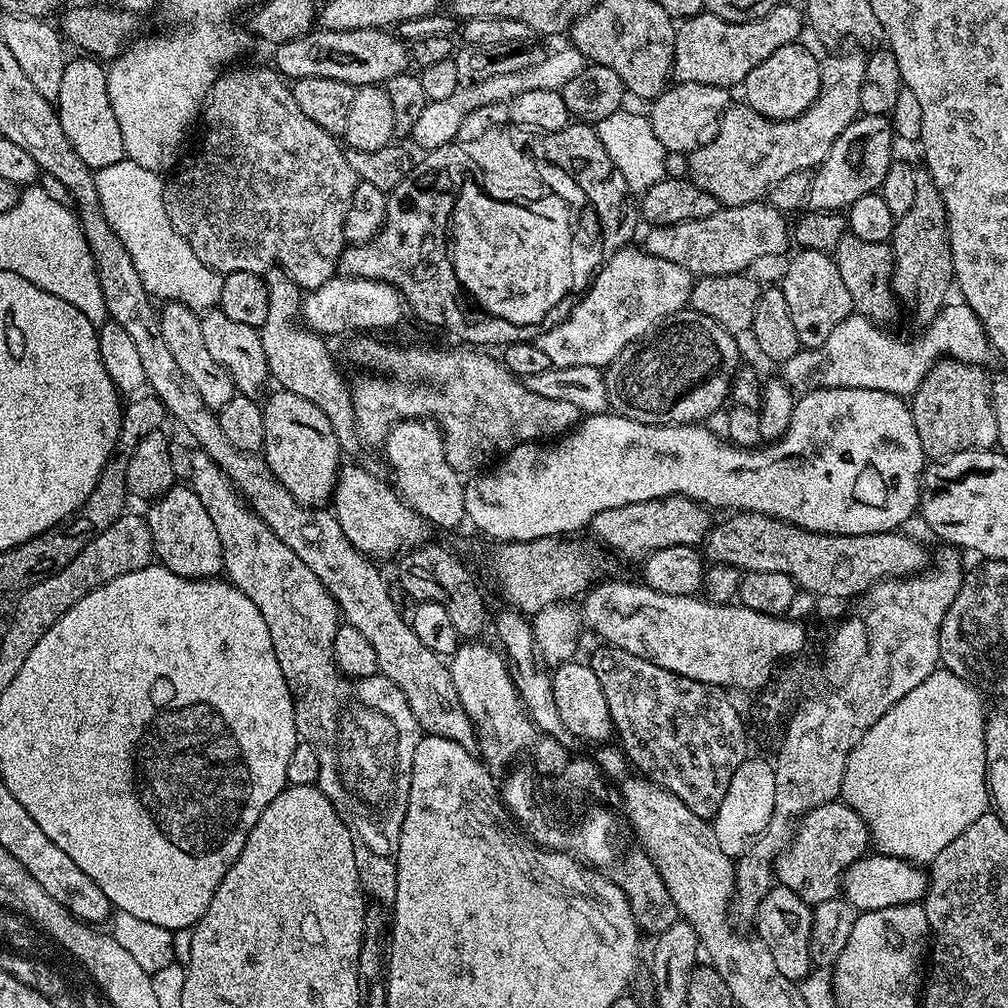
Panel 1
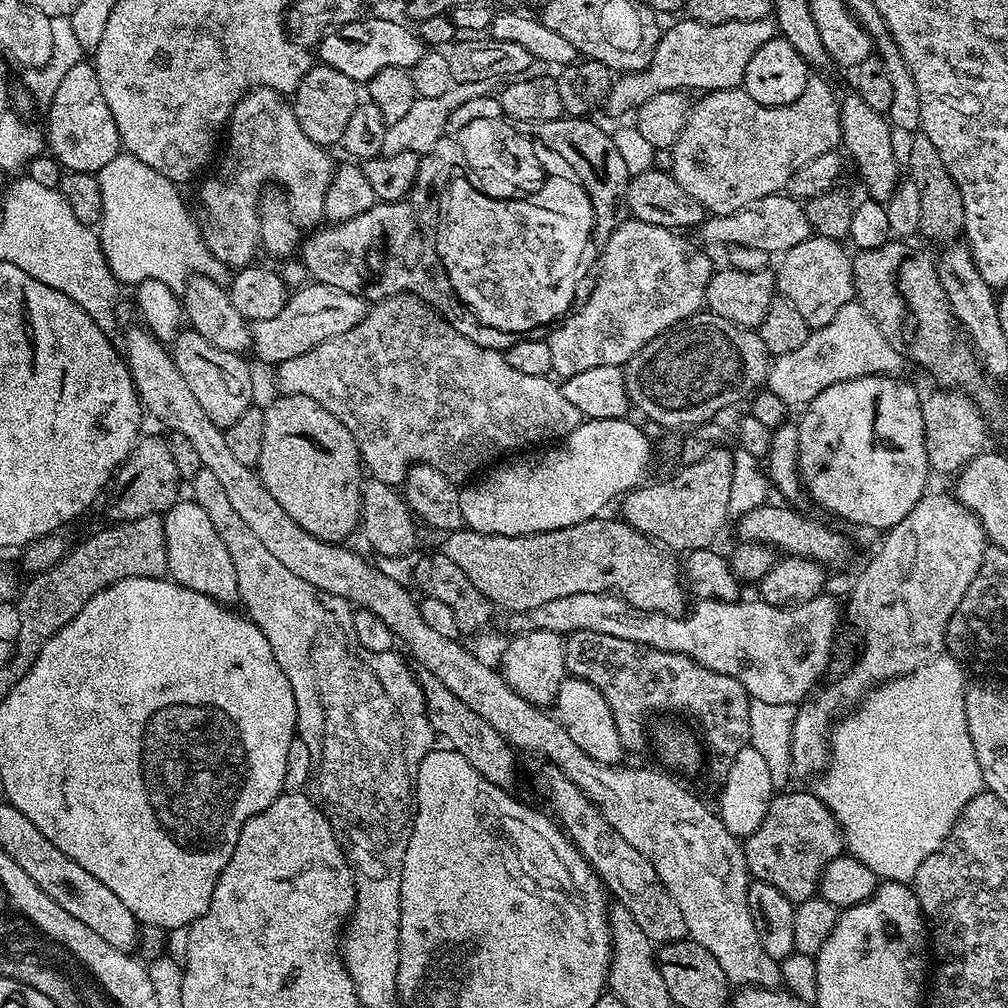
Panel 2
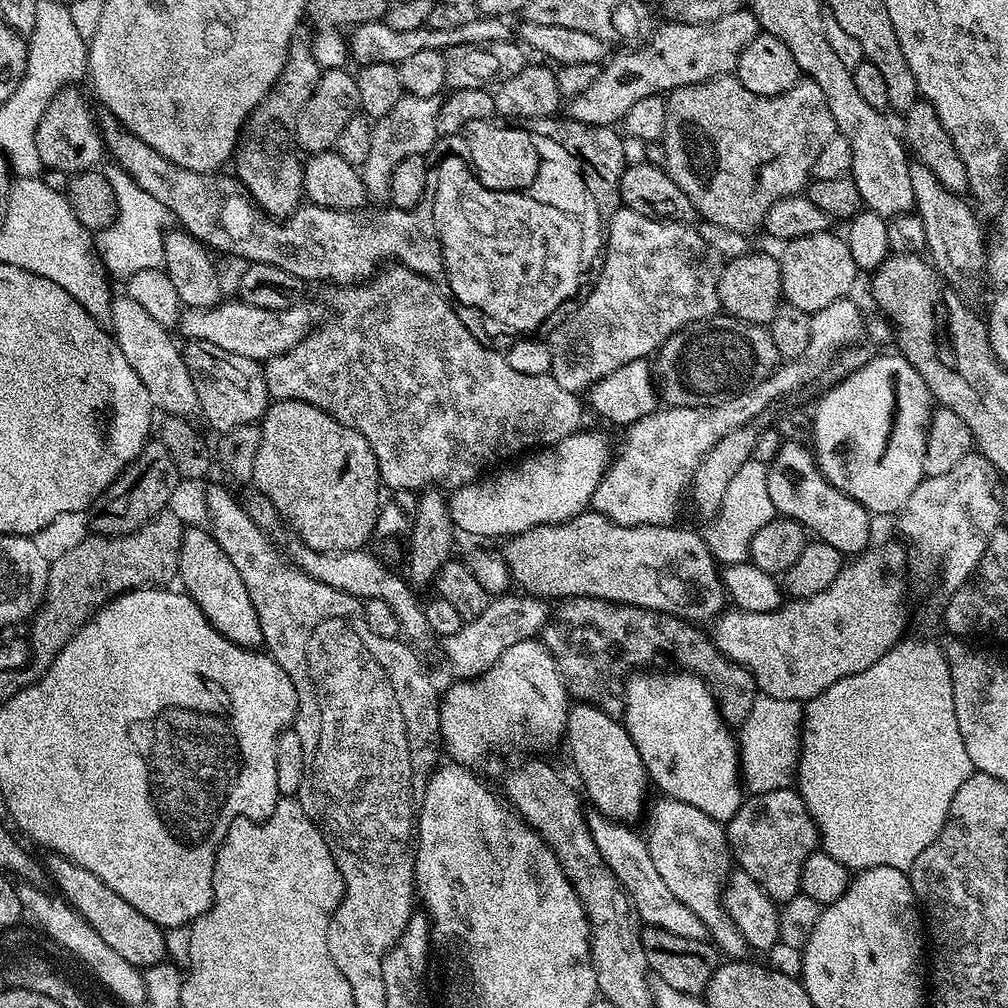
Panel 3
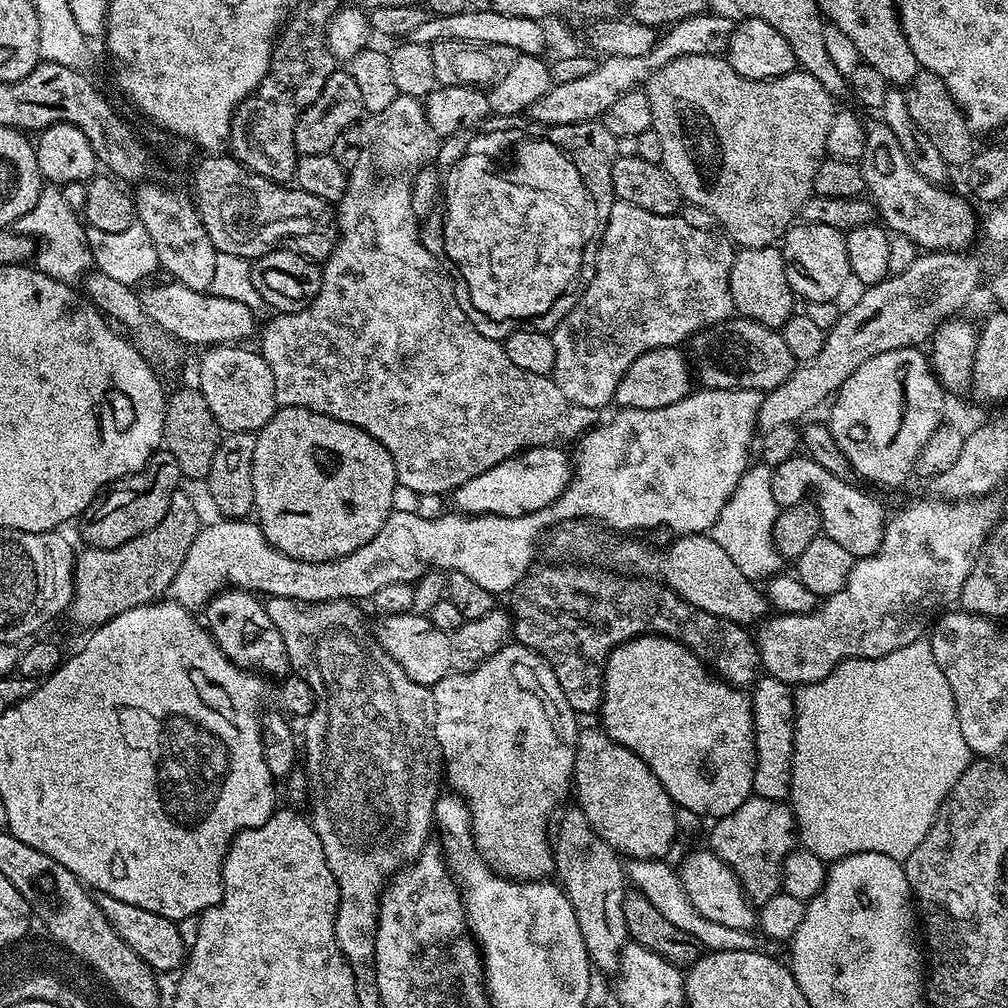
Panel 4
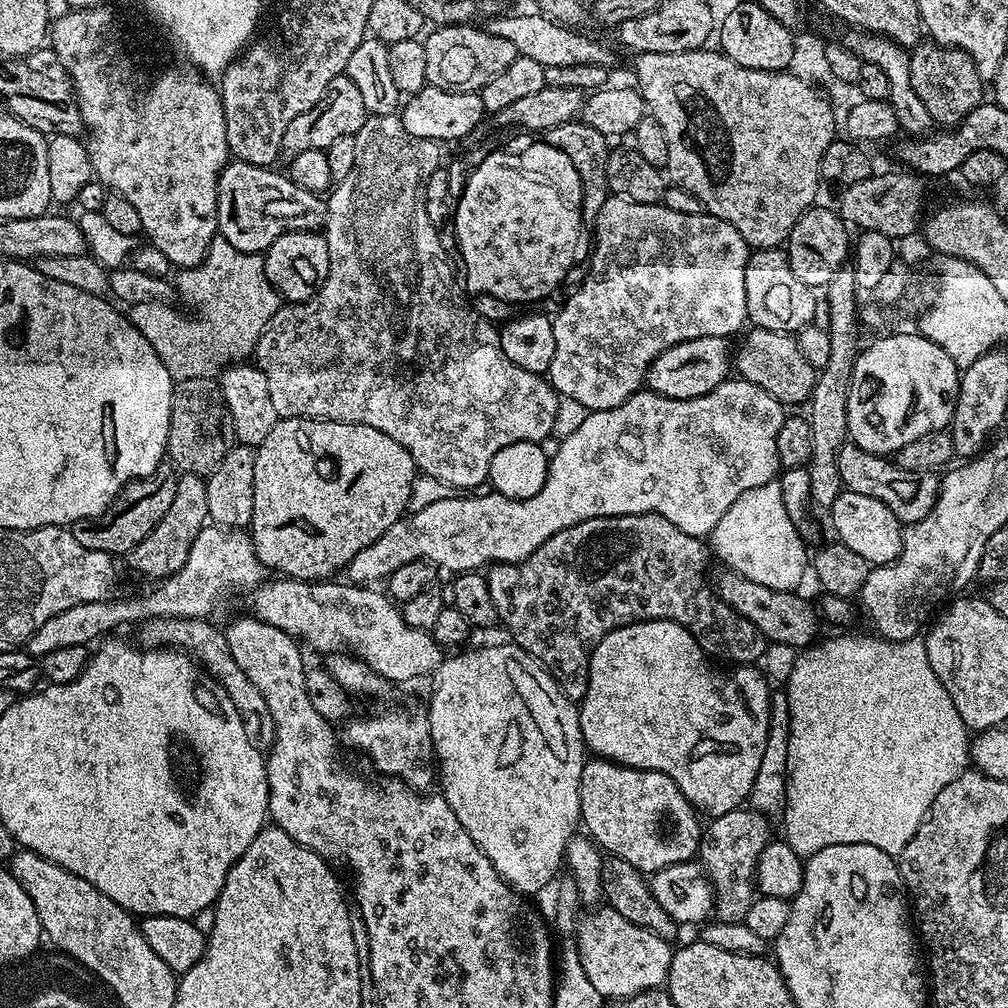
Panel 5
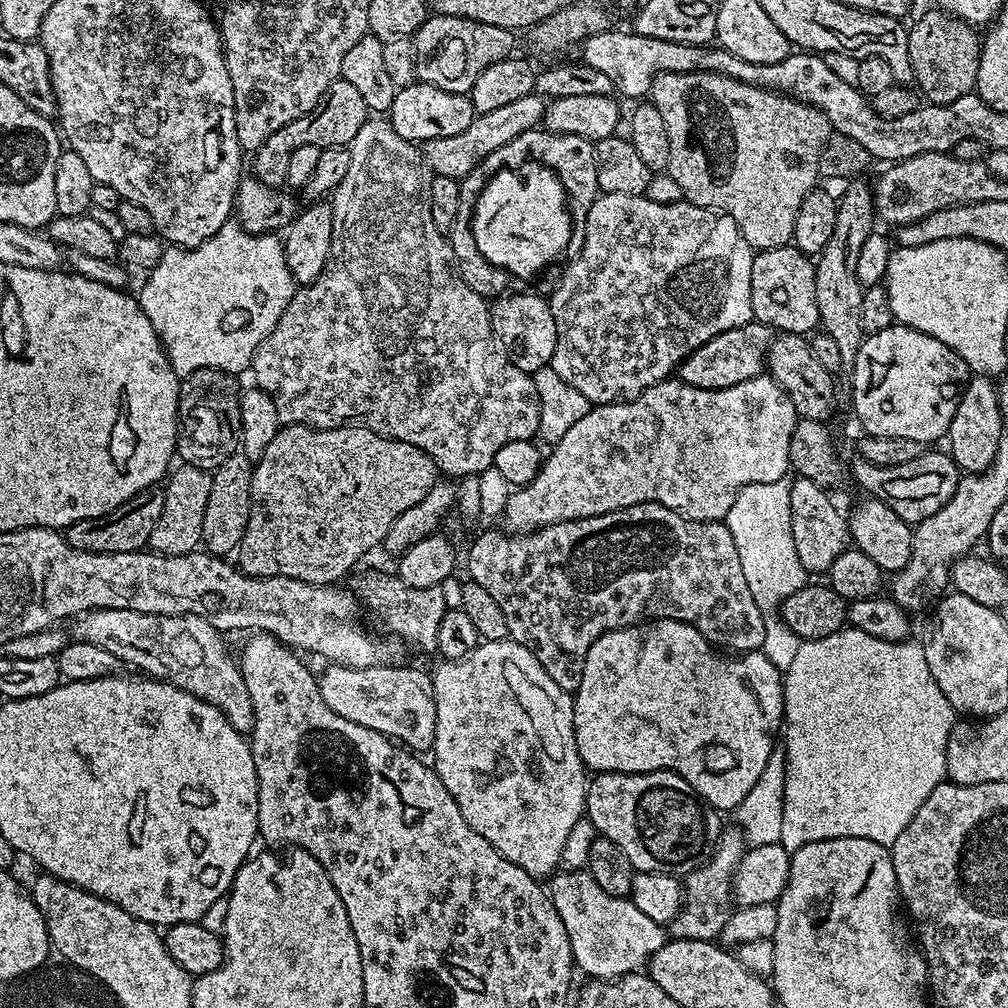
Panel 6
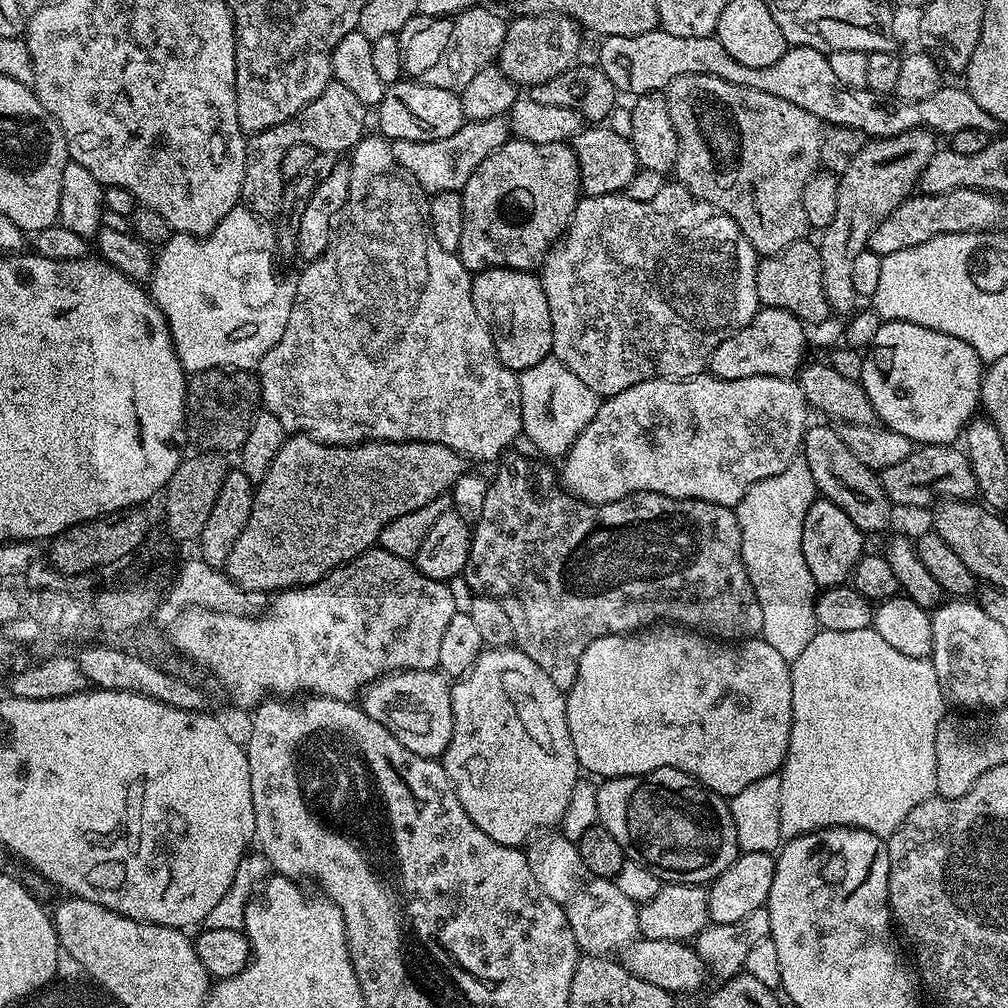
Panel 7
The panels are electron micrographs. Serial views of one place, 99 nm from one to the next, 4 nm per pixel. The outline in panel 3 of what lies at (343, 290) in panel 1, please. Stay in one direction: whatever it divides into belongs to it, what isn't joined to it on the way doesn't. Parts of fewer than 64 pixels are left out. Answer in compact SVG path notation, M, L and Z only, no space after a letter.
M241 300L223 301L213 308L185 309L178 330L186 340L204 340L230 353L261 362L292 349L311 331L310 314L299 304L286 310L265 310Z

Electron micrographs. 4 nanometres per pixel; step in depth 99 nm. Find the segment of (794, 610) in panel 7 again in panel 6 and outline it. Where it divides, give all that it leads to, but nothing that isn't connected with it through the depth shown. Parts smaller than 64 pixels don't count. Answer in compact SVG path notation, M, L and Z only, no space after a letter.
M787 479L746 486L738 494L734 506L730 506L726 517L730 534L734 534L734 546L738 546L742 574L746 574L750 594L754 594L754 602L758 602L765 615L766 638L762 651L781 670L787 670L790 662L794 662L802 641L777 613L781 611L784 600L802 590L806 583L804 567L802 562L798 562L798 550L794 550L791 490L792 485Z

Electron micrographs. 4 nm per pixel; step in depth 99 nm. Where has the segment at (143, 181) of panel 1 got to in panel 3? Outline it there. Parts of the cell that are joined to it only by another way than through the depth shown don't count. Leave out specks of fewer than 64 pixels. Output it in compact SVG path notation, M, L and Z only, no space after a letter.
M109 166L103 169L103 173L114 190L116 217L111 226L95 233L94 237L96 253L109 277L127 278L137 274L138 270L161 267L164 262L164 233L170 224L170 213L166 206L162 206L158 198L146 194L146 190L142 190L142 186L138 186L138 182L134 182L130 174L126 174L126 170Z

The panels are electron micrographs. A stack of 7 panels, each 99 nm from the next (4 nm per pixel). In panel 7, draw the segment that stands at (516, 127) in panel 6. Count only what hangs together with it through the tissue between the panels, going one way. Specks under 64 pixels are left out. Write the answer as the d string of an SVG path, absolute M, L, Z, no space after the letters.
M490 118L488 121L469 120L450 138L438 138L434 142L414 142L413 140L394 140L390 147L394 158L416 179L425 193L460 192L466 186L470 174L494 154L510 139L507 119Z

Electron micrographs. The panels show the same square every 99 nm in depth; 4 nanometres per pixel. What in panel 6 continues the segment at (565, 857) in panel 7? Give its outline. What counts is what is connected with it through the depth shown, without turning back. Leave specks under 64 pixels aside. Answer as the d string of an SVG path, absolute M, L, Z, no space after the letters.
M560 870L551 877L551 880L551 902L562 918L562 926L566 926L575 967L579 971L581 968L586 974L585 977L595 980L616 980L619 976L640 972L647 965L652 953L666 942L666 932L661 925L646 918L646 914L642 914L642 910L638 910L638 906L634 906L631 899L606 894L606 890L602 890L602 886L598 886L598 882L594 882L594 878L586 870Z

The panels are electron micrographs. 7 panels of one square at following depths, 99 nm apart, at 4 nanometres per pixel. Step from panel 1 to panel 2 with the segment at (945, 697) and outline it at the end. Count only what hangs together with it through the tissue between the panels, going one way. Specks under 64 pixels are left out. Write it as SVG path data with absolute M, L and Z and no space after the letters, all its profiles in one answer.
M941 654L934 657L928 664L918 666L918 670L910 674L888 680L884 684L877 684L864 696L863 700L857 703L854 710L835 721L830 733L828 765L814 780L816 797L827 806L830 814L834 814L844 835L847 855L858 858L858 862L866 862L866 866L870 866L870 870L874 870L874 874L881 881L897 880L900 884L911 882L916 877L918 866L922 866L922 862L926 862L926 858L930 858L930 854L934 854L934 850L938 850L938 846L946 842L954 822L960 817L962 810L970 802L970 798L977 796L984 788L982 770L974 754L974 742L970 742L970 730L966 726L966 698L964 697L966 679L964 680L964 672L960 668L963 668L961 661L956 657Z

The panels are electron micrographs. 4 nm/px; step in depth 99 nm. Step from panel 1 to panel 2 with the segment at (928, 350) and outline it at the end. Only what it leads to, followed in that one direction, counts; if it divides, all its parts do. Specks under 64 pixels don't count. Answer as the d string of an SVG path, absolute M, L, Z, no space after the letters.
M858 302L842 306L834 314L834 322L812 330L796 350L775 357L768 365L767 391L778 394L783 404L806 406L822 390L838 382L857 380L863 376L895 376L903 373L906 361L903 356L882 338L882 330L874 326L870 314Z

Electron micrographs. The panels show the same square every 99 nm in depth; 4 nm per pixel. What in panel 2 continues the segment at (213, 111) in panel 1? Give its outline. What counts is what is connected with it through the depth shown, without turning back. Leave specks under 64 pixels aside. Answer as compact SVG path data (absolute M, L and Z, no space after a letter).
M253 88L247 92L233 108L226 136L227 132L228 141L220 161L219 156L215 161L216 169L214 164L203 177L200 212L204 215L202 231L210 254L227 268L239 270L253 263L252 255L261 247L256 207L266 185L271 182L282 189L301 229L315 229L324 220L324 200L332 187L334 160L328 157L329 149L306 138L291 103L273 88Z

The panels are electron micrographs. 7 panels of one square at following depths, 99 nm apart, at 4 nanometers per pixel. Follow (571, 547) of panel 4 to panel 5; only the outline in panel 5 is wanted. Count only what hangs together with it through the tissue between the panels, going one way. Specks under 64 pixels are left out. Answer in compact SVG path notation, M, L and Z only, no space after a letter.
M725 570L714 580L714 588L719 599L725 600L740 616L754 622L771 643L788 644L794 649L804 650L817 639L816 627L822 624L817 605L799 596L799 591L779 592L770 586L758 586L758 582L750 582L750 578L731 570Z

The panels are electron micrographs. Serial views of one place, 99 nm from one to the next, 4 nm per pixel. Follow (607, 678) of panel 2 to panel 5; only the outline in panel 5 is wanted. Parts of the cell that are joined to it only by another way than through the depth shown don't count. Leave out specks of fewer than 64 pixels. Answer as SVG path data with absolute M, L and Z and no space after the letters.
M653 512L626 514L625 516L603 516L602 518L590 518L586 522L578 522L574 526L554 534L554 538L542 542L542 546L538 546L538 550L534 550L534 554L530 554L516 564L491 565L487 569L486 575L490 586L490 595L494 598L494 606L498 606L500 624L503 627L508 627L508 632L512 635L509 636L511 643L518 645L534 659L539 660L547 668L548 673L555 678L556 684L566 694L568 700L579 702L584 699L586 694L588 675L590 674L590 658L594 646L598 646L598 642L602 642L602 638L606 638L606 634L610 634L627 624L637 624L640 620L673 620L678 622L686 630L690 630L690 634L694 634L694 638L698 642L698 646L702 646L702 650L717 661L733 660L731 663L736 666L752 666L763 661L764 651L768 649L770 641L764 637L762 630L758 630L758 626L754 626L754 622L740 616L725 600L718 598L710 580L704 577L704 571L708 568L708 554L710 556L709 545L701 537L691 536L678 530L678 526L674 526L674 522L670 522Z

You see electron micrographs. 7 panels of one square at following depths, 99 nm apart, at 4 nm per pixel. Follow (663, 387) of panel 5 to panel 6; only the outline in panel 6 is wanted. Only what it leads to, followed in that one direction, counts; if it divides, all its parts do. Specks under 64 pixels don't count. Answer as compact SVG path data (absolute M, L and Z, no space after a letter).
M759 322L743 324L734 330L726 330L710 338L710 342L698 346L698 350L694 350L681 362L678 369L679 379L685 384L699 388L738 386L738 382L746 382L765 371L768 351L773 339L773 329Z

